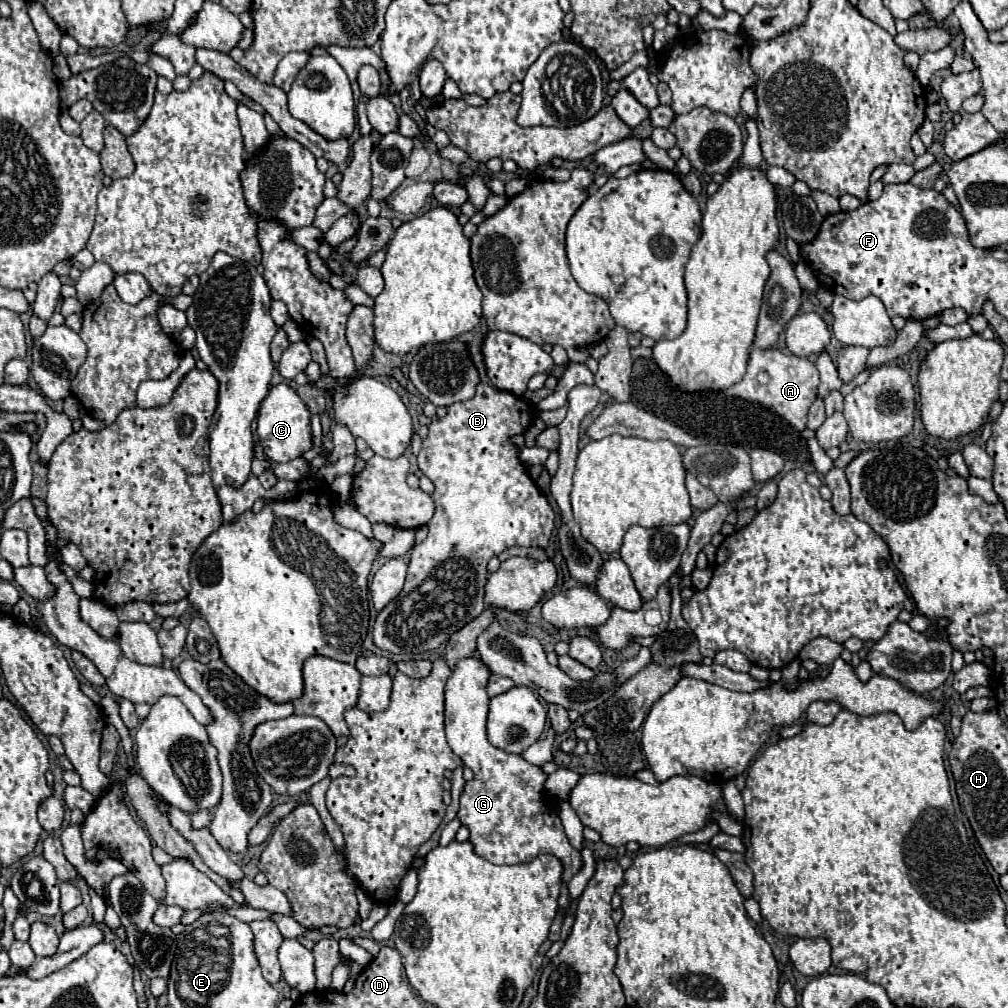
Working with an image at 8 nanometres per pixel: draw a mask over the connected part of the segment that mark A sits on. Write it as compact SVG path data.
M752 349L748 371L744 379L732 385L726 393L730 397L740 397L744 401L752 401L752 403L770 407L774 413L784 417L796 431L804 431L808 409L816 399L818 383L820 383L820 375L818 375L816 365L810 359L786 355L778 349Z

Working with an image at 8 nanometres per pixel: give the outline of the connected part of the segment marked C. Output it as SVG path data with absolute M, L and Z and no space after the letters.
M274 385L270 393L264 397L260 411L258 411L258 439L264 445L264 451L268 459L276 463L292 461L300 455L304 455L308 449L312 449L312 427L310 427L310 411L306 403L298 397L298 393L286 385Z

